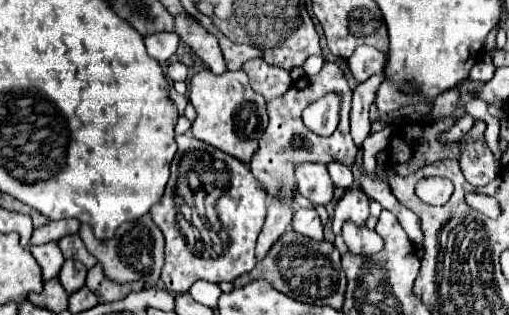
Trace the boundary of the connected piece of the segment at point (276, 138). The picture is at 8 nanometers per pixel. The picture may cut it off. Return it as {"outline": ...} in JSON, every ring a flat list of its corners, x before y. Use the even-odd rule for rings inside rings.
{"outline":[[326,62,324,68,314,74,314,76,302,76,300,80,296,80,292,84,292,88,280,96,280,100,272,100,272,104,268,104,268,116,270,116,270,124,260,140,260,148,258,152,252,156,250,168,254,178,262,184,262,188,266,190,266,194,274,200,284,200,286,204,294,204,294,190,296,190,296,164,304,164,304,162,320,162,320,164,330,164,330,162,342,162,348,168,354,166,354,158,358,154,358,146,354,144,352,136,350,136,350,98,352,98,352,88,348,86,342,70,332,64],[330,92,338,92,342,96,340,102,340,122,338,128,334,130,332,136,318,136,312,134,304,122,302,122,302,110,306,106,310,106,312,102,316,102,318,98,330,94]]}

